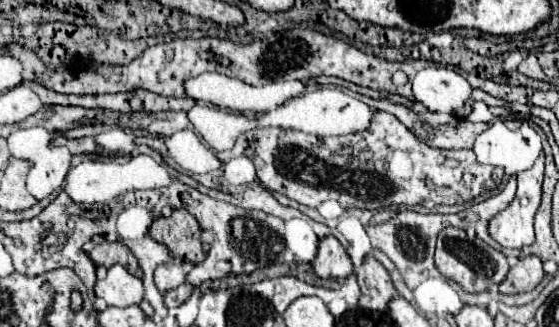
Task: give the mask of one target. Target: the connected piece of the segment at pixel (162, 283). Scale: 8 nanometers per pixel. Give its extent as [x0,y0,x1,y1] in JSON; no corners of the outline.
[155,265,185,293]

